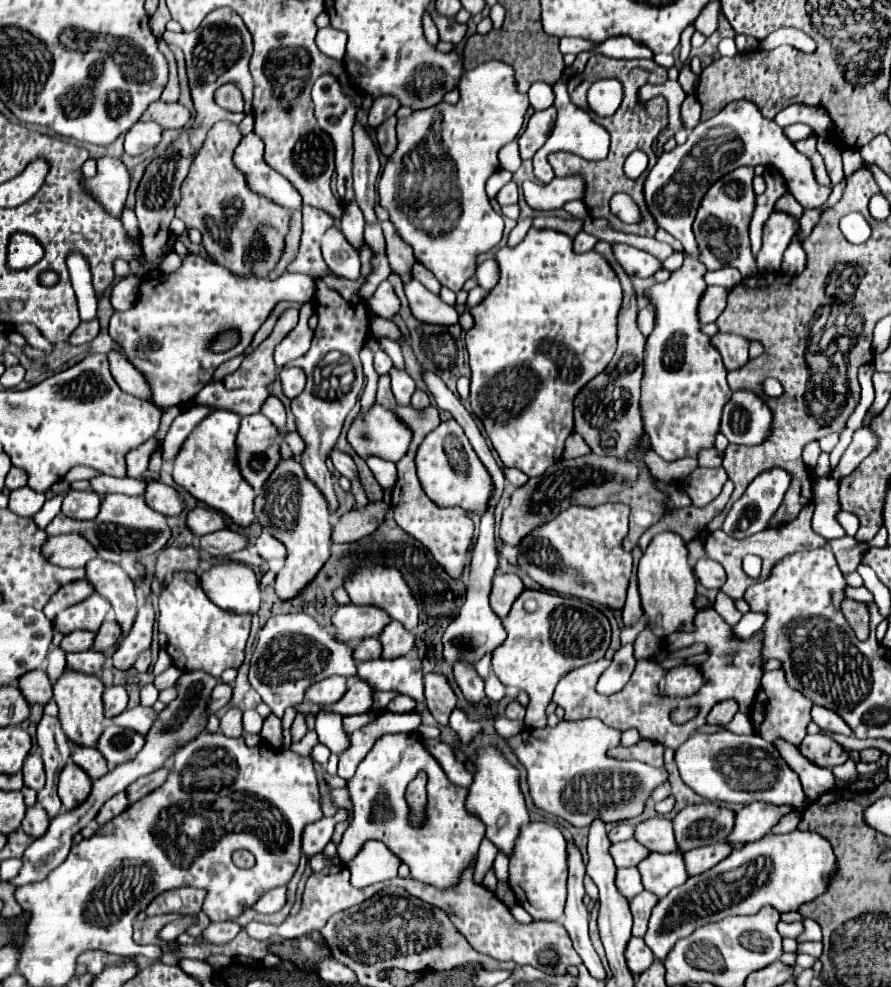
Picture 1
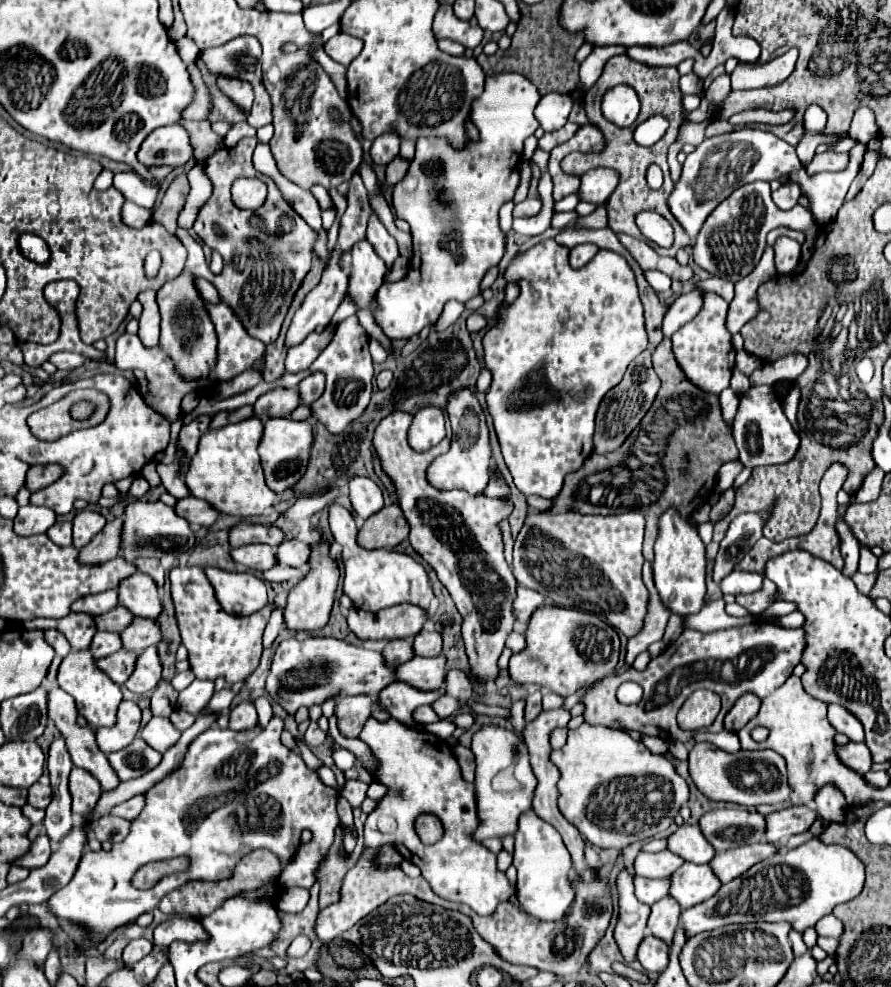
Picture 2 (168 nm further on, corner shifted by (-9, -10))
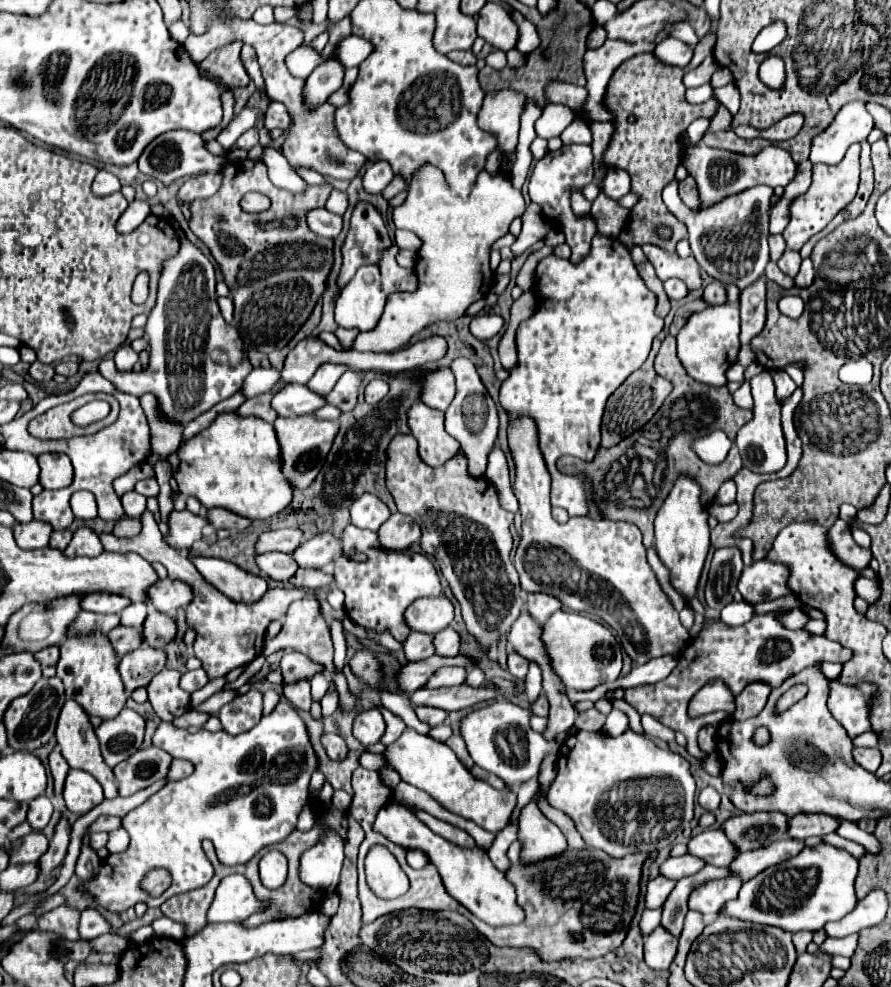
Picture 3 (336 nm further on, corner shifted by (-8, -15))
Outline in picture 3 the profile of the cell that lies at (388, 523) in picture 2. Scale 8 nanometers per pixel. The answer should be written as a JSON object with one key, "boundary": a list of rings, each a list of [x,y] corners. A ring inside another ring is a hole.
{"boundary":[[[393,514],[387,524],[377,532],[383,548],[387,550],[407,550],[421,538],[421,528],[405,514]]]}

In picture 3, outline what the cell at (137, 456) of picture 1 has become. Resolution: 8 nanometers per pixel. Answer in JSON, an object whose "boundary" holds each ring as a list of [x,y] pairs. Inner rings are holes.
{"boundary":[[[135,490],[131,492],[125,492],[121,496],[121,502],[123,502],[123,508],[125,508],[125,514],[131,516],[131,518],[141,518],[141,514],[145,512],[145,504],[147,504],[147,498]]]}

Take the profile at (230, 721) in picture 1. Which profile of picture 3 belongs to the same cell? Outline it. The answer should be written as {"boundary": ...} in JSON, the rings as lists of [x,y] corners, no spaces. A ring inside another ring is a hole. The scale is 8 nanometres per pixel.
{"boundary":[[[249,690],[247,694],[241,694],[233,698],[229,704],[225,704],[217,716],[223,724],[223,730],[235,736],[249,732],[255,724],[259,724],[261,714],[263,714],[263,694],[259,690]]]}

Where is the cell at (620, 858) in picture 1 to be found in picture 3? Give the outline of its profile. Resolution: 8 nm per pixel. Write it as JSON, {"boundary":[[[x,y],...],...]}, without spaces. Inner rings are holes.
{"boundary":[[[685,854],[681,858],[669,858],[661,866],[663,876],[671,876],[671,880],[681,880],[683,876],[693,876],[705,866],[705,860],[699,860],[697,856]]]}

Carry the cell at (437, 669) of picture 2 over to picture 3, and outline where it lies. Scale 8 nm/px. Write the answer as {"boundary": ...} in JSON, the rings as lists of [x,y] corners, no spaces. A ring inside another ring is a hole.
{"boundary":[[[439,668],[435,676],[427,682],[427,688],[441,688],[441,686],[459,686],[465,682],[467,670],[465,668]]]}

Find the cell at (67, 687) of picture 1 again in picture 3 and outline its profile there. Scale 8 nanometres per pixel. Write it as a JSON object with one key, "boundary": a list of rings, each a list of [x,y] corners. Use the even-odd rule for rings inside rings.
{"boundary":[[[91,632],[91,634],[67,636],[59,644],[59,650],[61,658],[57,662],[57,676],[67,686],[67,696],[79,702],[87,714],[107,720],[125,708],[127,694],[119,674],[119,658],[105,634]]]}

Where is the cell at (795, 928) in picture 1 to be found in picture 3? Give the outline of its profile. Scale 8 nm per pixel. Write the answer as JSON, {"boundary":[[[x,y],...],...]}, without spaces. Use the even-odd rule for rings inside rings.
{"boundary":[[[851,934],[845,938],[827,938],[821,946],[821,950],[831,952],[831,956],[841,954],[841,956],[853,956],[853,952],[857,950],[857,942],[859,942],[859,934]]]}

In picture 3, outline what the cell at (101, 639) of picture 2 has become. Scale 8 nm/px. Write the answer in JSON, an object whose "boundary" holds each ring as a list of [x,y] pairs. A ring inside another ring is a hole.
{"boundary":[[[117,626],[107,636],[109,636],[117,656],[125,656],[127,652],[131,652],[143,644],[143,634],[129,626]]]}

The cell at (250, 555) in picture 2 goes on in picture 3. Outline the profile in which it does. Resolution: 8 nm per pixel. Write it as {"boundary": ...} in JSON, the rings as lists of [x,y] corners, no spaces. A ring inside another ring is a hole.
{"boundary":[[[267,552],[257,556],[257,566],[261,568],[261,574],[277,580],[277,582],[287,582],[295,572],[297,572],[297,562],[293,560],[291,554],[285,552]]]}

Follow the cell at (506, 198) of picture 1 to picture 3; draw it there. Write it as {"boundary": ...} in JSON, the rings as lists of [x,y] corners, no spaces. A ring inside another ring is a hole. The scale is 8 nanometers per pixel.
{"boundary":[[[529,204],[527,212],[523,214],[523,230],[521,230],[519,238],[515,240],[515,244],[511,246],[513,256],[521,256],[523,252],[527,252],[535,242],[543,240],[549,230],[551,230],[551,224],[547,220],[543,220],[539,206]]]}

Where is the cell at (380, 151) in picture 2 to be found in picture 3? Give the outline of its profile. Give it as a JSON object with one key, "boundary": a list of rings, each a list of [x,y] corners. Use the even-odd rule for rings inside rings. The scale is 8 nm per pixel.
{"boundary":[[[373,162],[363,174],[363,188],[369,194],[381,194],[391,180],[393,180],[391,166],[383,162]]]}

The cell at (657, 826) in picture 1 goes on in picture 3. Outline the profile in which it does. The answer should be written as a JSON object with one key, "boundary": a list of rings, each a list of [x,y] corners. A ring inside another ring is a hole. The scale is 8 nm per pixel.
{"boundary":[[[711,828],[689,840],[689,854],[707,860],[711,866],[729,866],[739,850],[723,830]]]}

